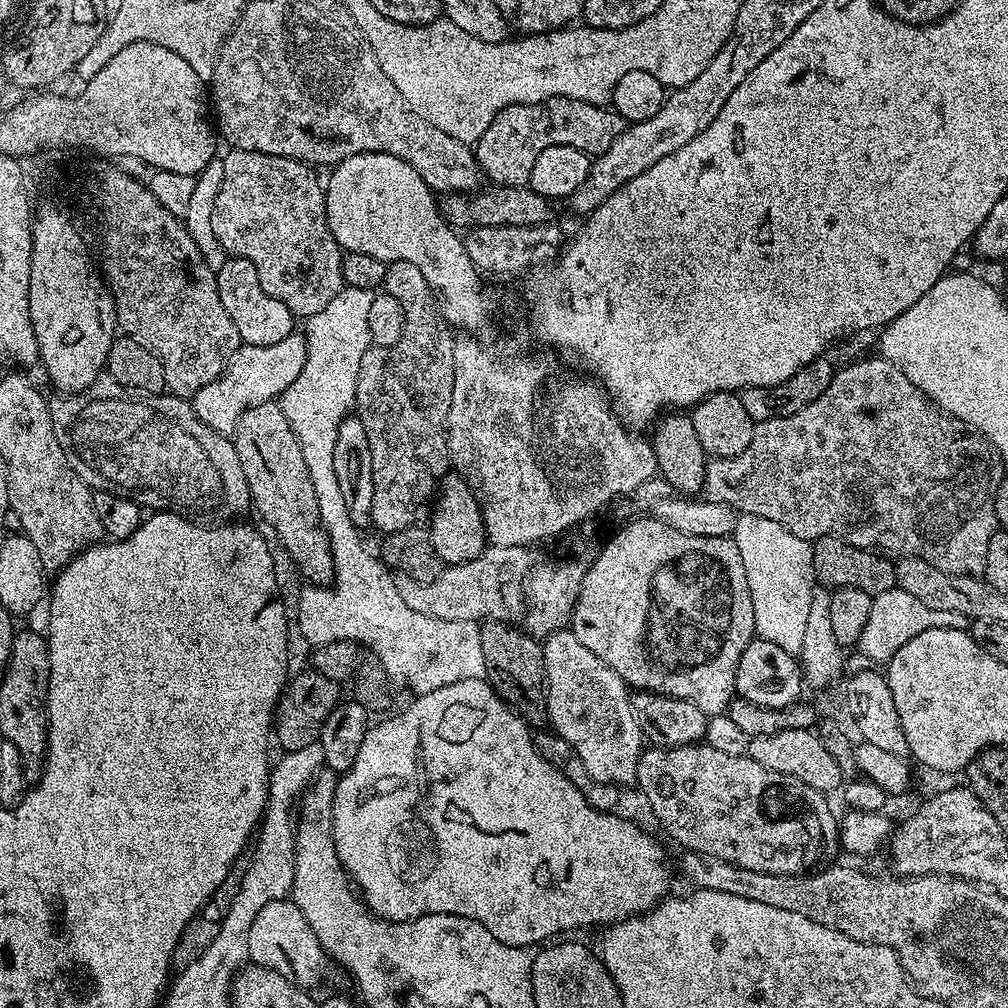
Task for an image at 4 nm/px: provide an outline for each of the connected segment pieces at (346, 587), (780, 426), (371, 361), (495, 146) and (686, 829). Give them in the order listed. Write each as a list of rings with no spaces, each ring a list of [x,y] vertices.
[[[302,452],[302,458],[308,456],[306,460],[306,470],[310,470],[310,482],[314,482],[314,494],[318,494],[318,514],[322,518],[322,526],[326,530],[326,534],[330,538],[330,546],[332,547],[332,557],[334,558],[334,566],[336,567],[336,575],[334,577],[334,587],[328,586],[304,586],[300,592],[300,597],[296,600],[296,612],[294,608],[294,624],[300,627],[300,632],[309,640],[309,645],[329,644],[330,642],[338,642],[339,640],[351,640],[357,645],[365,646],[369,644],[372,647],[371,655],[375,657],[378,663],[386,670],[388,680],[392,683],[393,689],[400,690],[405,688],[406,691],[412,692],[413,697],[425,696],[434,690],[442,690],[442,686],[454,686],[454,682],[462,682],[463,680],[483,680],[486,677],[486,658],[482,658],[482,638],[480,637],[480,624],[475,620],[463,620],[462,622],[446,622],[442,618],[426,618],[426,614],[418,614],[414,610],[410,610],[406,606],[406,602],[402,602],[402,594],[400,587],[396,584],[395,579],[390,575],[389,569],[383,560],[372,556],[364,549],[364,544],[360,541],[361,529],[351,521],[350,514],[347,513],[346,501],[342,498],[341,487],[338,486],[337,475],[334,474],[333,460],[328,460],[328,452]]]
[[[860,358],[857,364],[848,364],[844,369],[833,371],[830,386],[822,390],[819,398],[814,398],[810,406],[798,410],[798,414],[790,414],[786,418],[770,418],[756,424],[754,434],[750,438],[750,446],[742,450],[734,458],[721,460],[709,459],[705,470],[703,499],[712,503],[722,503],[737,513],[770,518],[790,530],[798,538],[817,540],[823,536],[837,536],[850,546],[858,546],[862,550],[878,552],[881,556],[899,558],[913,556],[922,558],[922,562],[930,562],[930,566],[938,566],[946,574],[955,576],[983,577],[986,566],[986,549],[990,547],[990,538],[998,531],[994,514],[994,494],[1000,483],[1006,478],[1006,466],[1000,461],[991,441],[981,435],[963,421],[952,416],[944,418],[944,411],[924,396],[922,390],[908,384],[868,384],[868,358]]]
[[[393,260],[385,269],[383,289],[385,293],[396,298],[401,303],[403,316],[405,318],[402,334],[396,344],[391,348],[371,345],[361,361],[360,374],[357,380],[357,392],[355,398],[355,415],[360,417],[362,424],[366,428],[366,437],[370,442],[370,456],[373,458],[373,506],[371,523],[377,524],[381,528],[381,533],[397,532],[407,528],[417,527],[420,520],[429,515],[430,505],[438,492],[438,485],[444,478],[444,473],[449,471],[450,461],[448,459],[448,415],[450,414],[450,398],[454,394],[454,346],[456,345],[455,335],[452,336],[453,329],[440,316],[440,310],[436,304],[436,297],[430,290],[429,282],[422,275],[422,270],[412,262],[405,260]]]
[[[567,94],[543,100],[540,104],[511,104],[490,122],[486,134],[476,141],[474,151],[481,173],[502,188],[523,188],[534,170],[534,161],[546,146],[574,146],[593,158],[610,150],[610,142],[626,127],[619,112],[608,106],[575,100]]]
[[[705,742],[673,748],[648,746],[640,754],[636,784],[644,791],[657,822],[689,852],[722,858],[722,862],[746,866],[746,870],[783,876],[811,873],[835,861],[832,859],[838,853],[838,816],[828,805],[829,797],[814,786],[806,786],[806,782],[798,782],[798,778],[790,778],[790,774],[766,770],[746,754],[726,754]]]

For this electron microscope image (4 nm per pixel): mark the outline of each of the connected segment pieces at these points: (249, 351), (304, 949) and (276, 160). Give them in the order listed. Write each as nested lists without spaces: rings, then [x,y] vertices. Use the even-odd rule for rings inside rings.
[[[300,334],[282,338],[274,346],[254,346],[241,343],[240,349],[232,356],[228,369],[210,386],[202,386],[190,403],[194,414],[215,432],[232,434],[241,414],[250,406],[258,406],[267,400],[276,400],[303,370],[307,358],[307,342]]]
[[[288,898],[262,906],[254,922],[250,922],[248,935],[248,960],[251,963],[279,972],[282,968],[280,952],[284,955],[285,962],[292,967],[291,975],[295,983],[301,986],[314,983],[327,970],[328,964],[330,965],[328,953],[318,942],[314,930],[310,930],[310,922],[306,922],[302,910],[298,910],[298,906]]]
[[[241,148],[229,153],[229,156],[223,157],[225,180],[215,199],[211,215],[215,237],[229,257],[240,256],[250,262],[254,270],[258,270],[258,282],[262,282],[262,290],[266,290],[270,298],[278,298],[278,302],[292,311],[293,317],[307,318],[318,314],[345,287],[342,278],[344,256],[340,243],[334,238],[334,234],[330,234],[324,213],[325,185],[303,160],[247,152]]]

